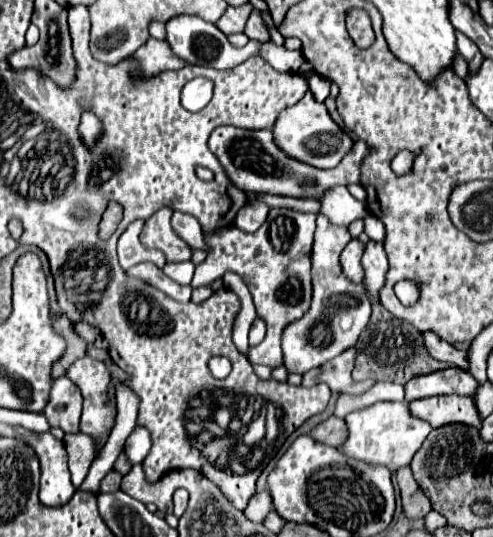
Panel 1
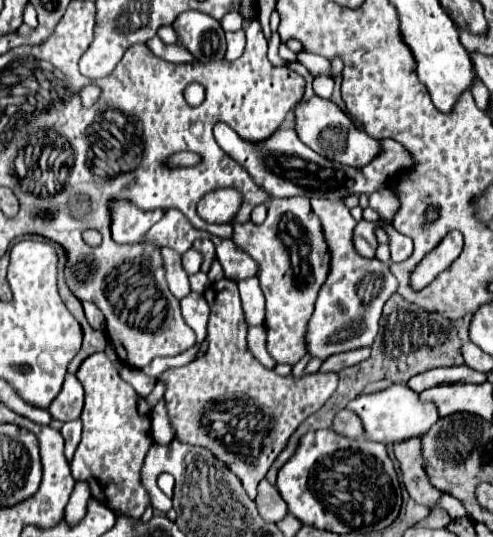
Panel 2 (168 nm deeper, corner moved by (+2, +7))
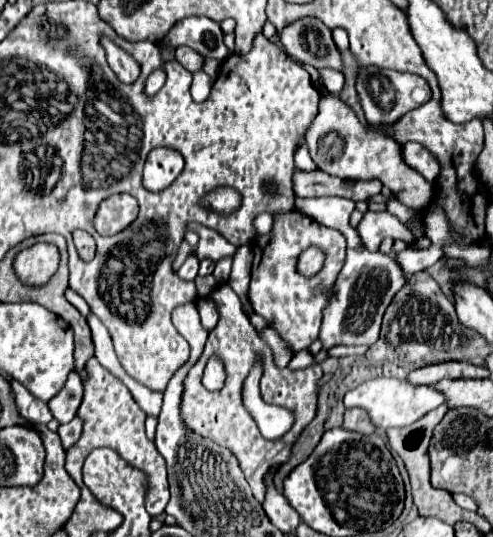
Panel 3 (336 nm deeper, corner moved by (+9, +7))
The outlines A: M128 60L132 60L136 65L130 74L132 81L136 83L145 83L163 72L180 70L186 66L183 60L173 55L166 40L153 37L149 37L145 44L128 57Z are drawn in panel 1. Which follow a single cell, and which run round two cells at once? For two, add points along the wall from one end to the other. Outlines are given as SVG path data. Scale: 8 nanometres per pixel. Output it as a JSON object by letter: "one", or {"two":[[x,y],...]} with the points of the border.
{"A":"one"}

